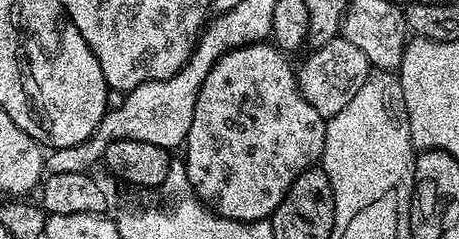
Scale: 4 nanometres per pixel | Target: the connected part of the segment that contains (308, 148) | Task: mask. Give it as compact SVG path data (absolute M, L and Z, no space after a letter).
M270 41L226 51L216 61L199 91L184 144L186 179L191 192L225 219L241 223L269 220L289 193L292 181L315 166L324 153L326 119L298 92L298 76L286 59L289 59L287 52L279 51Z

